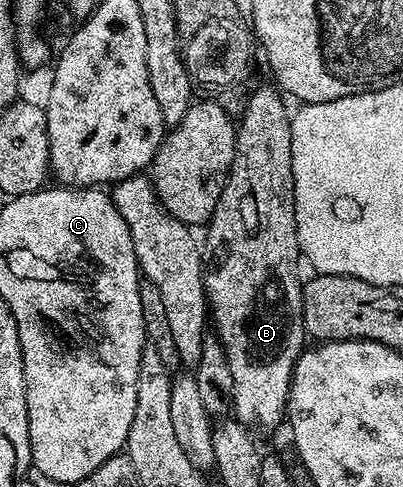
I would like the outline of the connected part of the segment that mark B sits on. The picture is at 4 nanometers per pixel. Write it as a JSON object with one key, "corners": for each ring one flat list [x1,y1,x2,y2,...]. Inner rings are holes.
{"corners":[[269,85,254,90,248,97,244,122,240,121,236,130,233,165,211,220,207,222,208,238,202,241,204,296,208,301,210,325,225,349,233,380,230,409,235,420,246,427,257,425,260,429,272,429,285,420,292,372,306,348,302,277,300,281,302,254,296,234,294,171,290,155,292,123,281,90]]}

